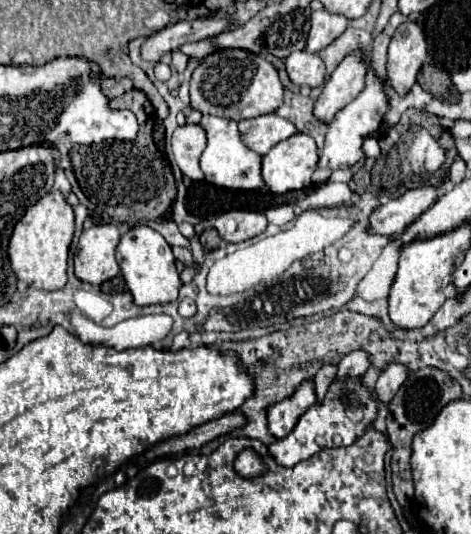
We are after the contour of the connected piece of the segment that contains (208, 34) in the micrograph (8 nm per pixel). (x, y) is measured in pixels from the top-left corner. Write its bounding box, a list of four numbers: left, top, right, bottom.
[142,18,232,60]

